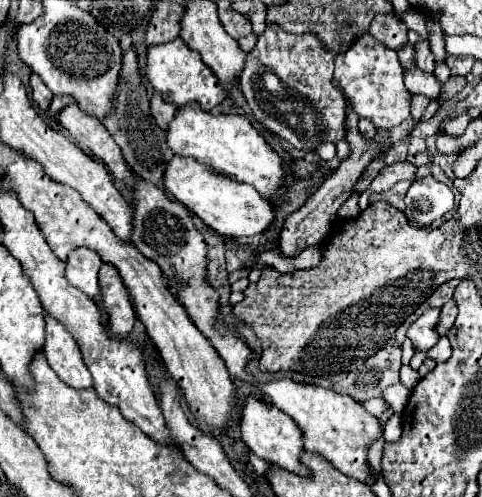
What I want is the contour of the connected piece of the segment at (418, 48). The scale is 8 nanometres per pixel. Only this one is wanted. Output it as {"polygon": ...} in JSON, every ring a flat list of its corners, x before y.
{"polygon":[[420,37,416,41,416,45,414,45,414,53,416,53,414,55,414,65,418,69,426,71,426,73,432,73,434,71,434,55,432,55,432,51,428,47,428,39]]}

